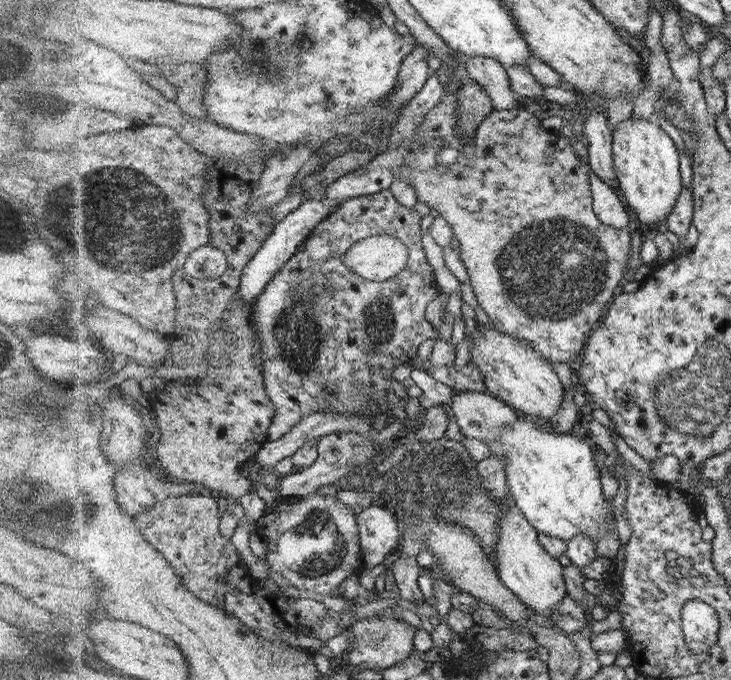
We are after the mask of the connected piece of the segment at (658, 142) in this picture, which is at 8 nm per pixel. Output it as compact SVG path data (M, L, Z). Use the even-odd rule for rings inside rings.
M629 118L619 122L613 132L613 168L624 198L640 222L664 228L664 222L682 192L678 152L675 142L648 118Z

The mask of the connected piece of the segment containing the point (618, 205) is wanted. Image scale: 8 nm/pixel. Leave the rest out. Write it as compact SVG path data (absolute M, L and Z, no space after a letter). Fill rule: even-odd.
M590 168L590 188L593 190L593 209L598 219L616 230L628 226L628 212L624 204L620 202L620 198L614 194L612 188L602 183L602 178L596 177L592 168Z

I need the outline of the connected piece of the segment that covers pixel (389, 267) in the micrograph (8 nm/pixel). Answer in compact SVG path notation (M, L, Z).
M373 235L354 244L345 263L371 281L396 276L407 263L406 246L391 235Z

